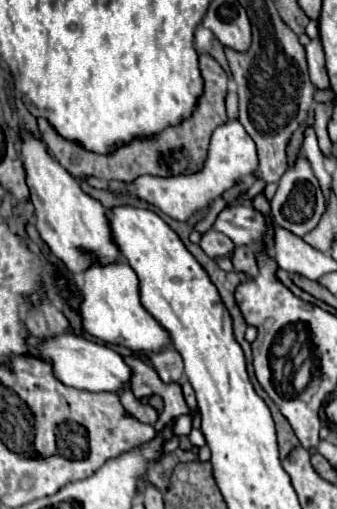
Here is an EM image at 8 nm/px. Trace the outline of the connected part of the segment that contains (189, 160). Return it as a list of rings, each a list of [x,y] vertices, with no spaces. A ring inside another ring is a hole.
[[[198,54],[198,66],[200,74],[204,80],[204,90],[198,96],[196,108],[192,116],[184,118],[176,126],[168,126],[158,134],[144,136],[144,138],[134,138],[132,142],[116,148],[110,154],[96,154],[80,146],[78,142],[62,138],[54,126],[46,118],[38,118],[38,130],[42,140],[62,140],[62,166],[70,166],[70,174],[78,180],[86,178],[102,178],[102,180],[118,180],[118,182],[134,182],[136,178],[150,174],[150,176],[182,176],[182,174],[196,174],[204,168],[206,156],[208,156],[208,146],[210,146],[210,136],[216,130],[218,124],[226,122],[226,108],[224,108],[224,96],[226,96],[226,82],[228,76],[222,70],[222,66],[208,54]]]

